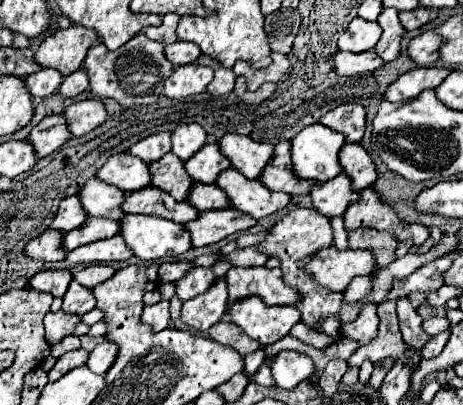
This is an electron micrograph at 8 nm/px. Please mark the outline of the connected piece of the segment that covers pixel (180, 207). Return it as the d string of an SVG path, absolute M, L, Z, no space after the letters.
M145 187L125 195L123 203L125 213L133 215L157 215L177 223L187 223L199 217L199 211L189 205L189 201L175 201L169 193L157 187Z

